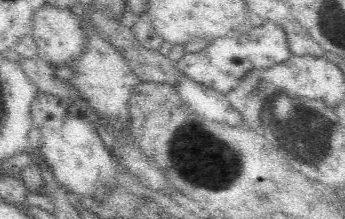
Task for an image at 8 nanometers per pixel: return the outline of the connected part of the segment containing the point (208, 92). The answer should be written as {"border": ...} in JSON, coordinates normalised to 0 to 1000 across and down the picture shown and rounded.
{"border":[[[525,333],[501,402],[507,402],[525,457],[554,484],[571,521],[588,511],[594,539],[612,530],[612,548],[664,575],[690,575],[696,566],[699,530],[693,530],[693,511],[664,479],[652,429],[629,420],[617,402],[594,393],[594,384],[539,356],[530,333]]]}

